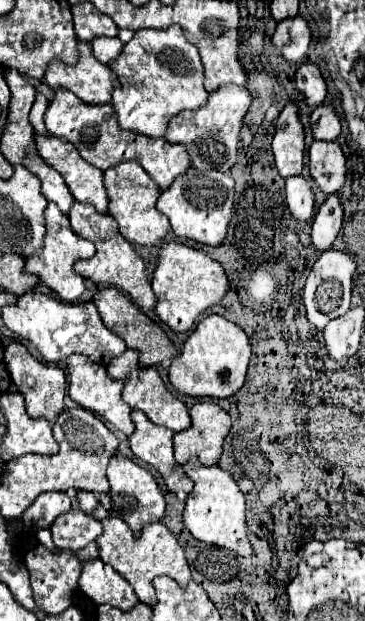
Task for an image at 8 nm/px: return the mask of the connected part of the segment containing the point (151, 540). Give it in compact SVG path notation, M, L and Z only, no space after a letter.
M118 517L102 519L102 525L104 525L104 533L96 539L96 543L100 547L100 559L104 563L112 565L134 587L134 593L138 595L138 599L142 603L156 605L156 593L154 593L154 587L152 587L154 577L168 575L180 587L186 587L188 581L192 579L184 549L178 545L176 537L168 531L168 527L164 523L144 525L144 529L138 537L134 537L130 527L124 521L120 521Z

